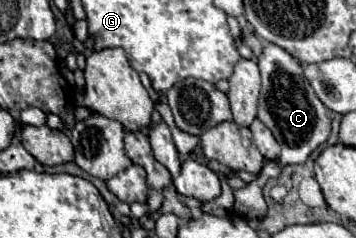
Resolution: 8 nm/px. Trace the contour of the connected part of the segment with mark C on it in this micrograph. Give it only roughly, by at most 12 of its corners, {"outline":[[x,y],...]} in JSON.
{"outline":[[267,43],[259,119],[279,163],[305,163],[331,117],[301,63]]}

